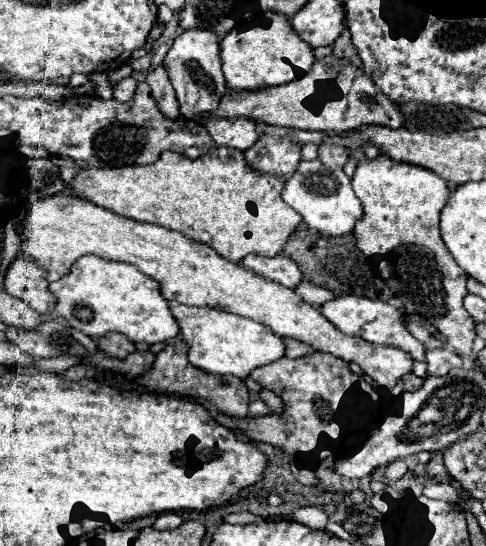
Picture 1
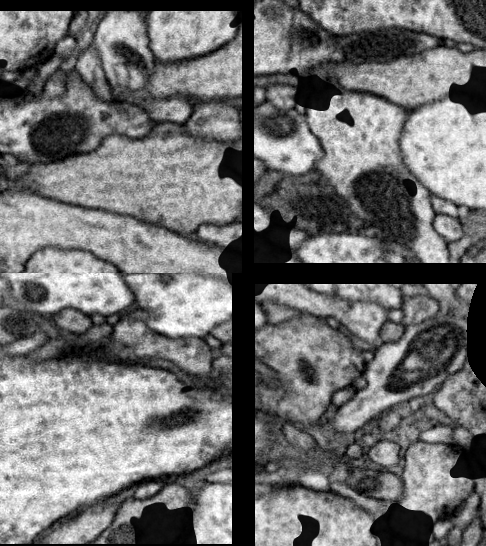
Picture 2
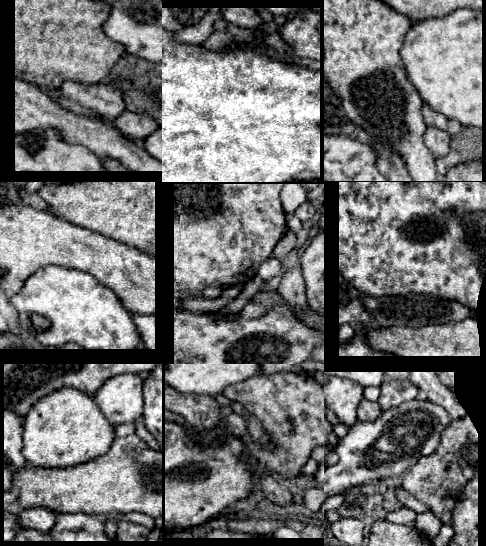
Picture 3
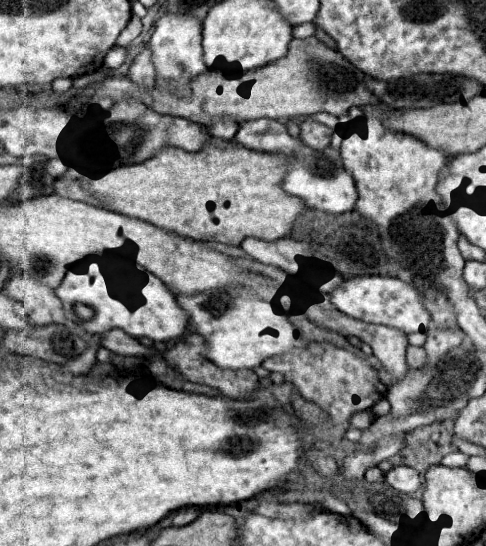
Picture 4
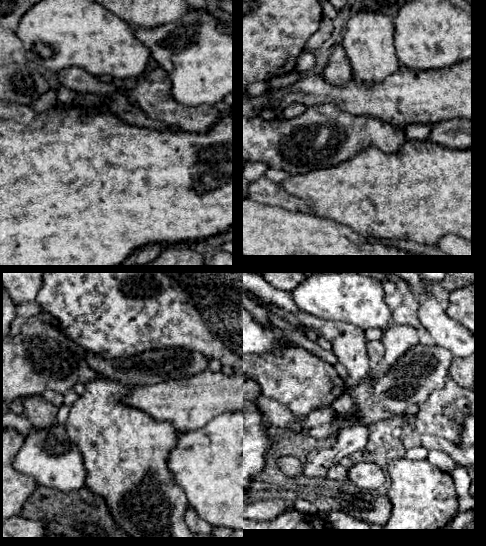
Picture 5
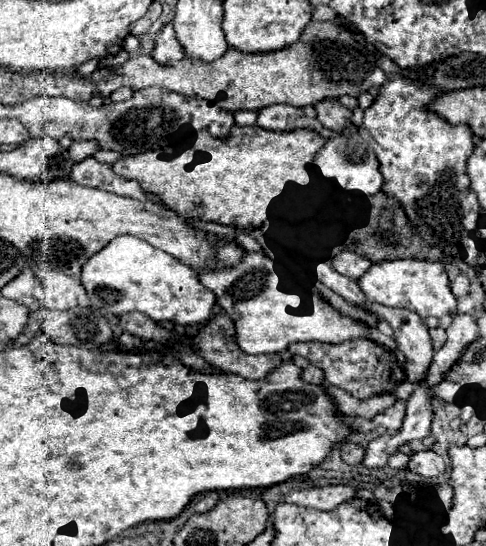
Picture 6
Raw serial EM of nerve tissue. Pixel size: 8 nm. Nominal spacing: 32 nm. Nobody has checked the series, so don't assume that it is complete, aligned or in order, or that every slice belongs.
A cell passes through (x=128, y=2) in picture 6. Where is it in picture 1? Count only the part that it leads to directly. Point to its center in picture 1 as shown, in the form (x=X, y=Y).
(x=43, y=4)

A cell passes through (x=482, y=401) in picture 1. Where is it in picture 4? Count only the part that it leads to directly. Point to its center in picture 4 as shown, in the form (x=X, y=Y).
(x=423, y=398)

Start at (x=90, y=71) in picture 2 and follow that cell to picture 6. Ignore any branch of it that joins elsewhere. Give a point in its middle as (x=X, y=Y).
(x=166, y=54)

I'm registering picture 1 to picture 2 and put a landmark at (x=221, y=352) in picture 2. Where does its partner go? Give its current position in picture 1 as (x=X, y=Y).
(x=259, y=396)

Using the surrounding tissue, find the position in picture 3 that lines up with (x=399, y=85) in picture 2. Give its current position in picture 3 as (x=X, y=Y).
(x=424, y=351)

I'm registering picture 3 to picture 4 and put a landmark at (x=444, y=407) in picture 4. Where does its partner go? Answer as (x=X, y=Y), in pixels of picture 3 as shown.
(x=393, y=463)

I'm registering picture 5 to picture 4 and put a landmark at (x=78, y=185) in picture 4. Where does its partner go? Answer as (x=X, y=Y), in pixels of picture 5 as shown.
(x=273, y=188)

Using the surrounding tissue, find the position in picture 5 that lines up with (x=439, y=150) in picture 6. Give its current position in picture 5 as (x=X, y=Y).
(x=145, y=444)

